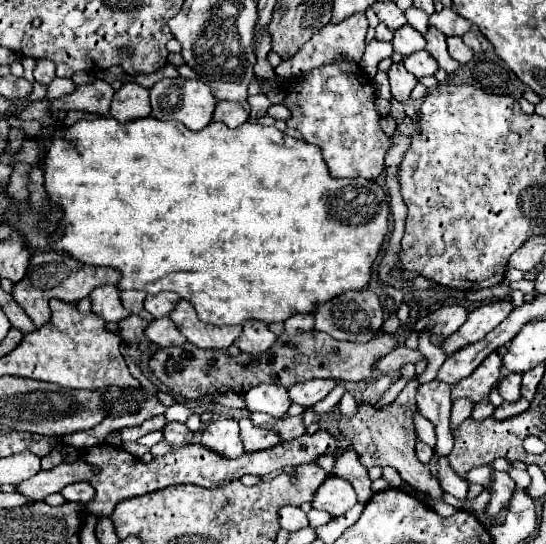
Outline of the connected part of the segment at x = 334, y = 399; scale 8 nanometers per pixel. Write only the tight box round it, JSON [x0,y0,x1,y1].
[311,385,345,417]

